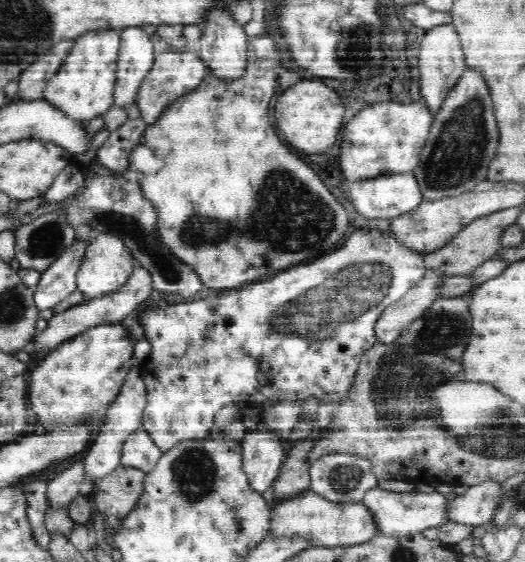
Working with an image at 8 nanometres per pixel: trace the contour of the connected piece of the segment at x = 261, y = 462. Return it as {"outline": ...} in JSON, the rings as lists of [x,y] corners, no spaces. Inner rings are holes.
{"outline":[[[259,422],[255,429],[246,432],[240,447],[243,470],[250,488],[267,496],[280,476],[288,449],[287,442],[280,440],[270,428]]]}

